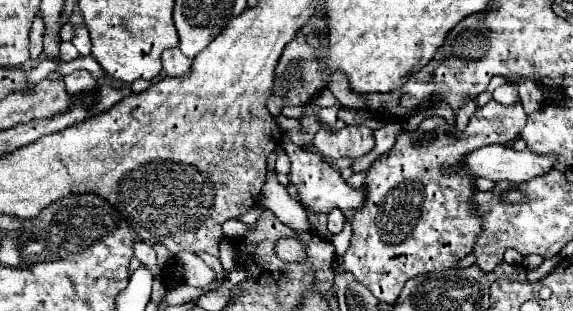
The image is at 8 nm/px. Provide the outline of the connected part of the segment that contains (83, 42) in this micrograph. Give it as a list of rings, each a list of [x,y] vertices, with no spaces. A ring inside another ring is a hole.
[[[72,19],[72,21],[74,21],[72,23],[74,25],[75,34],[71,42],[77,48],[81,56],[91,55],[91,41],[89,33],[85,27],[80,27],[84,26],[82,20]]]

